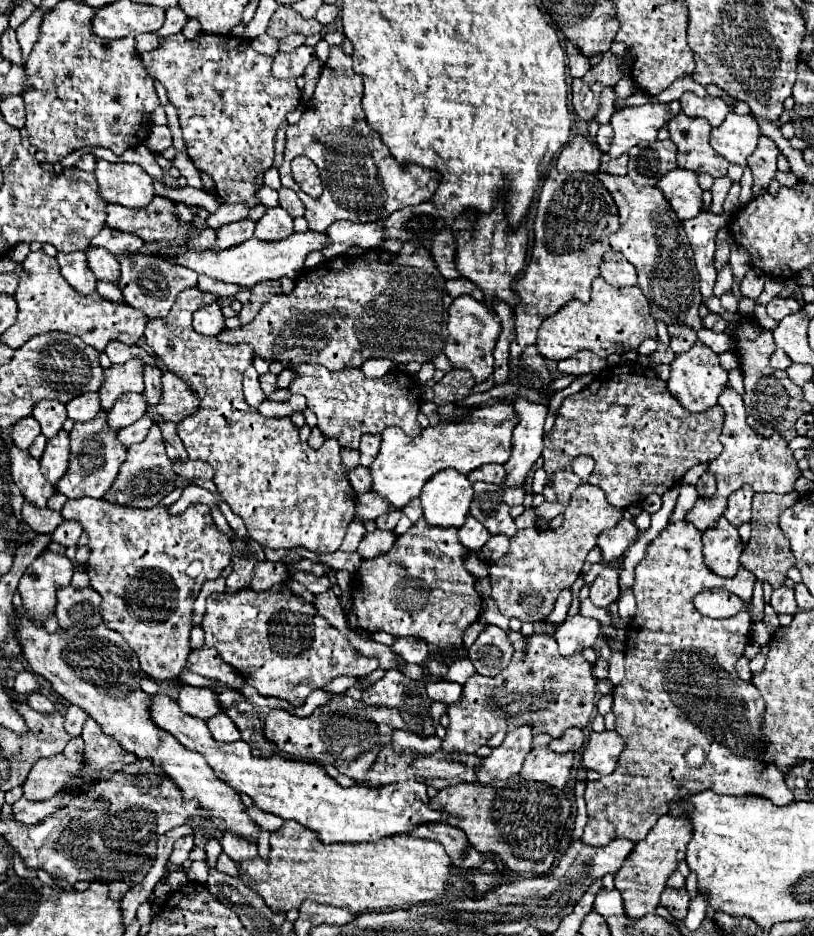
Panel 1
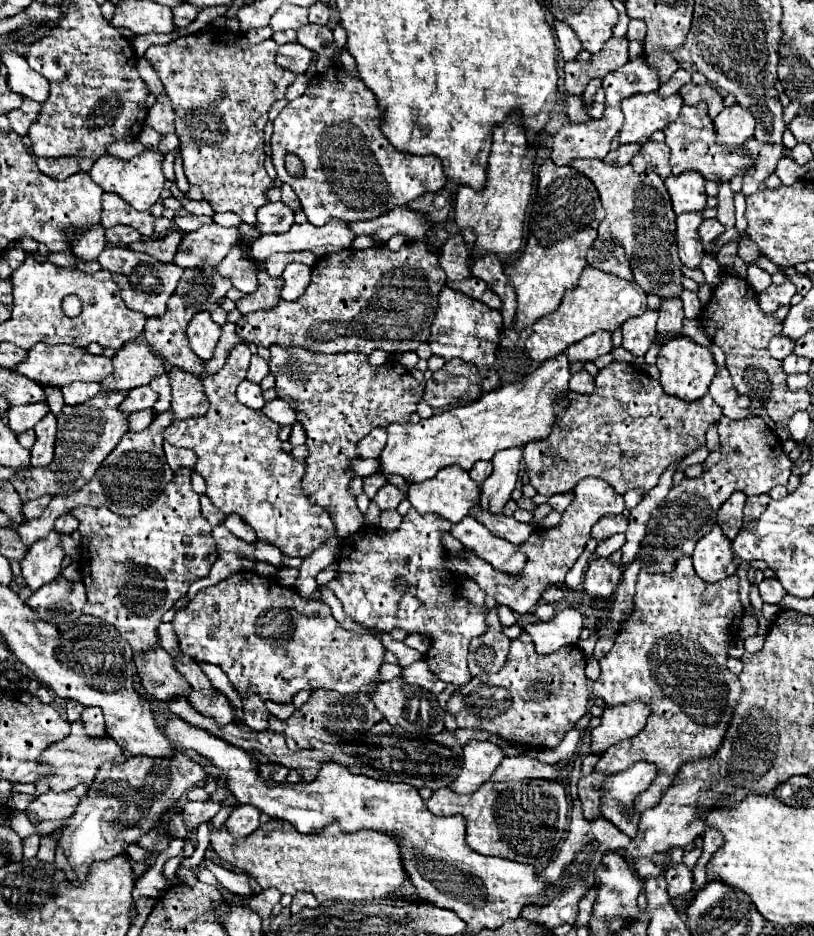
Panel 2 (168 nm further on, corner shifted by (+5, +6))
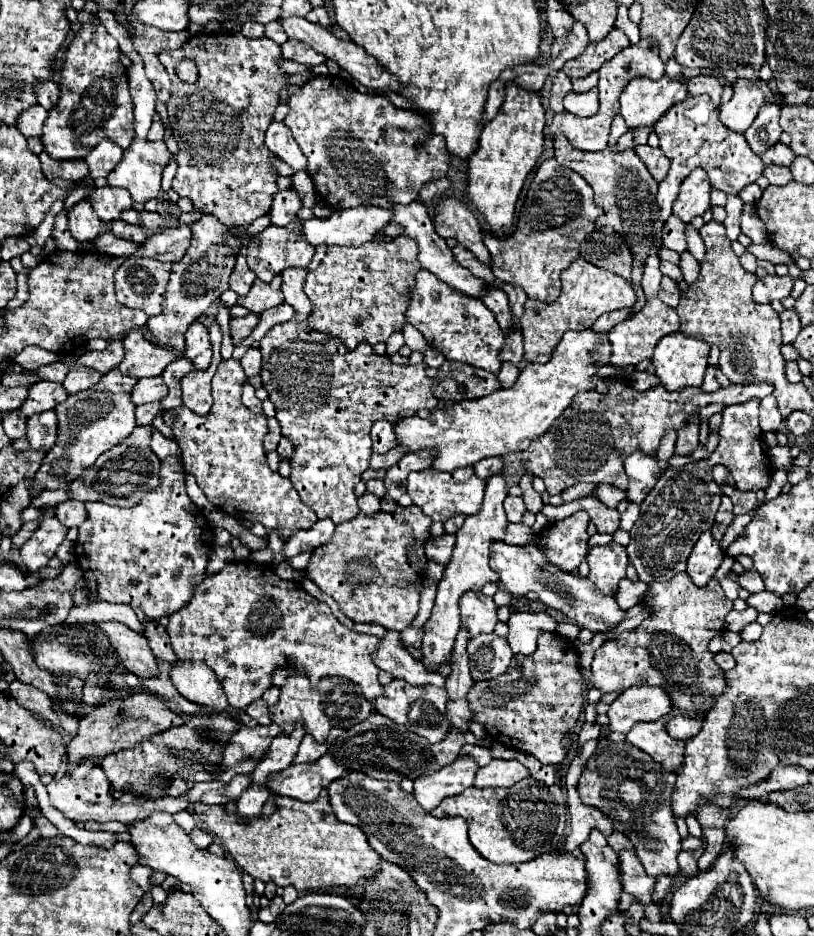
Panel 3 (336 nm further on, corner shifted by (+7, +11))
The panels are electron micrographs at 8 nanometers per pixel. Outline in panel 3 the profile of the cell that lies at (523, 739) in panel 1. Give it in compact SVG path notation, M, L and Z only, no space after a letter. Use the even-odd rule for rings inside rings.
M458 758L438 772L418 776L418 780L414 780L412 794L426 812L432 812L444 798L462 794L468 786L472 786L476 770L478 766L472 758Z

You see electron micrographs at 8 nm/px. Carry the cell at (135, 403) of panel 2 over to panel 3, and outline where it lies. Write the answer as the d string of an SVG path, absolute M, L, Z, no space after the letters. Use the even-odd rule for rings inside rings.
M140 378L132 390L132 402L136 406L146 402L158 402L164 398L164 380L158 378Z

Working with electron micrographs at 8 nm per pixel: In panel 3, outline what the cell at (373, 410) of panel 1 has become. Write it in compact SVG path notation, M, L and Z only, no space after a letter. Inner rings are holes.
M288 268L282 272L282 292L284 300L296 310L294 318L276 324L260 340L262 352L262 386L268 390L268 398L276 406L276 420L282 426L282 436L292 440L294 454L290 458L292 484L300 494L300 500L310 506L318 518L330 518L334 524L352 520L360 508L356 502L354 486L360 482L362 472L370 466L372 440L370 428L376 420L398 422L398 414L404 410L434 410L438 398L432 394L432 378L426 376L426 364L394 364L388 356L378 356L372 352L370 344L358 344L358 348L348 350L342 340L326 336L326 332L314 332L306 324L312 304L304 294L306 268Z

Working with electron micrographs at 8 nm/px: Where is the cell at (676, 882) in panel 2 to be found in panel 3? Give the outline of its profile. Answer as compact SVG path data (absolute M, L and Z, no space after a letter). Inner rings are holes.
M682 850L678 854L680 872L686 876L694 876L698 872L698 856L702 856L702 850Z

